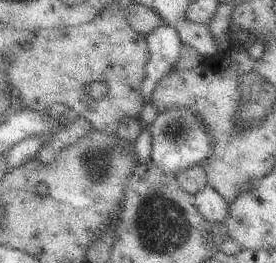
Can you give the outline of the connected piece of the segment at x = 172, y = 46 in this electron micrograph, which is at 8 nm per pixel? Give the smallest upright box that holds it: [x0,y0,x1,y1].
[143,25,183,105]

